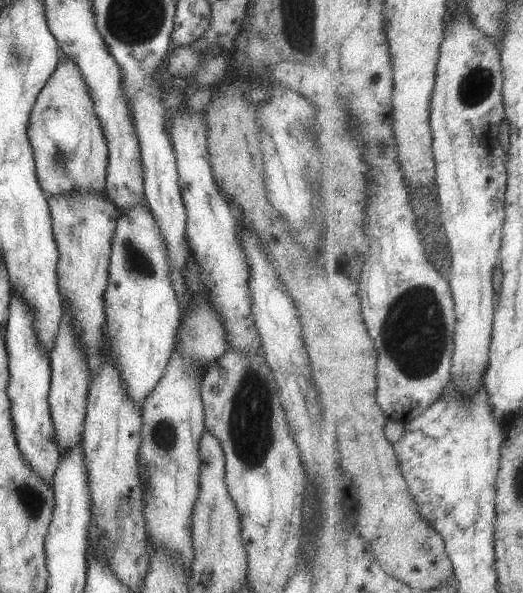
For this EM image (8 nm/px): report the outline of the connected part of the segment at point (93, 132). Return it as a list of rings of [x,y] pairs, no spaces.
[[[64,54],[36,95],[28,117],[26,132],[32,149],[35,175],[46,198],[55,195],[70,195],[73,191],[82,194],[103,194],[107,167],[106,141],[100,123],[94,114],[87,84],[79,68]]]

